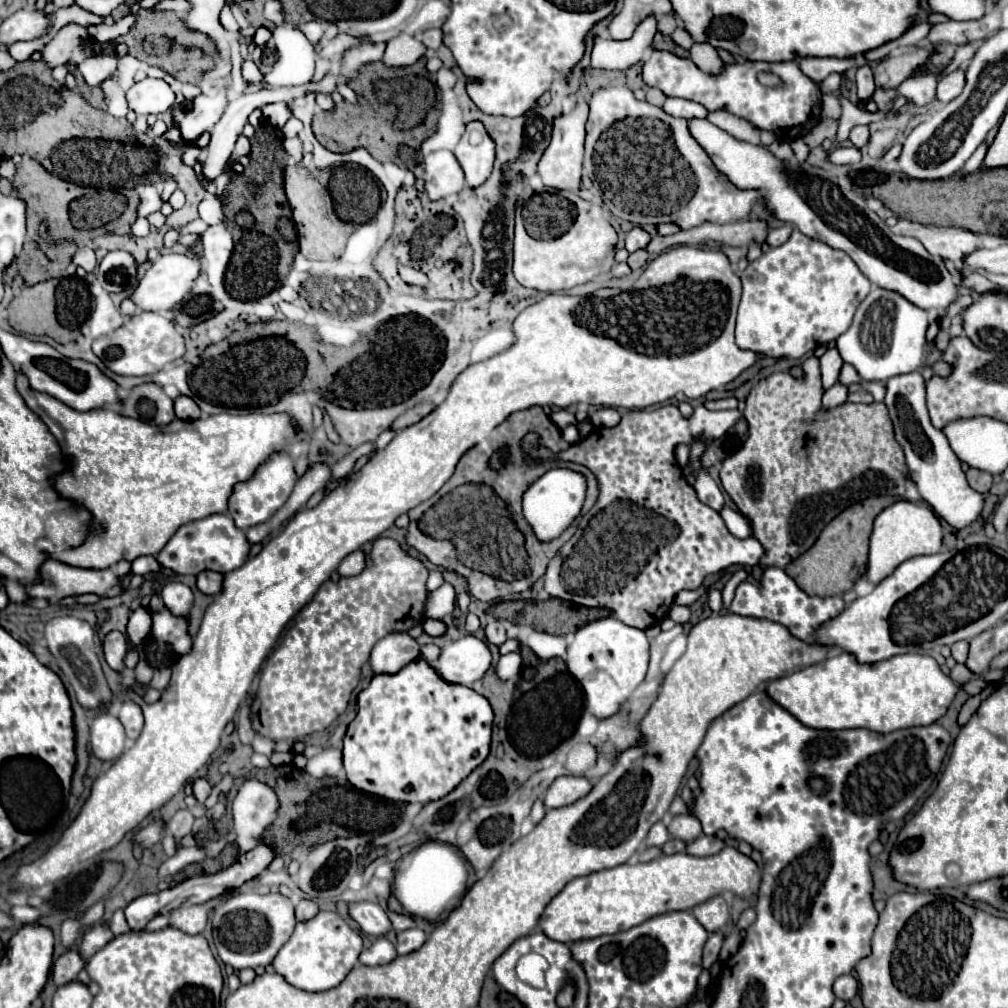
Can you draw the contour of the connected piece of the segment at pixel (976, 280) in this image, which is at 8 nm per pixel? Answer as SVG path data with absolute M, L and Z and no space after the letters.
M973 272L969 276L963 276L961 282L959 282L959 288L967 288L971 292L971 296L977 296L977 294L983 294L983 290L1001 290L999 286L991 284L983 274L979 272Z

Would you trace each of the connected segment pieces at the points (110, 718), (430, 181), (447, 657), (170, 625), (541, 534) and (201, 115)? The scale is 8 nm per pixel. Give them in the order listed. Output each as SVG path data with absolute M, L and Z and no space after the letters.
M101 710L91 724L91 750L101 760L115 760L125 750L125 728L121 720L109 712Z
M451 150L425 156L425 190L433 200L457 194L465 186L465 174Z
M465 634L441 650L437 672L447 682L471 686L485 676L491 660L489 644L473 634Z
M167 608L153 614L153 630L151 630L153 642L149 644L149 652L157 652L155 654L157 660L161 660L165 652L173 652L177 656L187 654L193 642L193 638L187 632L187 624L189 618L177 618Z
M555 468L541 476L523 496L523 514L541 542L557 538L581 512L585 500L585 476L569 468Z
M221 90L219 94L201 94L195 100L175 108L173 120L175 126L179 126L181 130L181 138L183 140L199 138L209 126L213 126L219 120L219 114L223 114L225 104L227 104L225 90Z

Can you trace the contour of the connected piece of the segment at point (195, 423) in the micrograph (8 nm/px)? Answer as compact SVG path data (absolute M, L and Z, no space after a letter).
M19 374L17 376L17 390L27 402L27 406L43 418L49 426L51 434L61 444L61 452L67 456L67 470L55 478L55 490L69 500L85 506L93 512L93 532L75 550L57 550L51 552L51 558L59 562L67 562L69 566L79 568L109 568L119 560L133 562L143 554L157 556L167 540L179 530L183 524L205 518L209 514L223 514L229 506L229 496L237 482L251 480L255 470L269 460L275 452L289 450L289 444L297 440L299 428L295 426L293 418L285 412L264 414L250 412L247 414L219 414L203 416L199 420L173 420L171 432L161 426L151 426L127 416L121 416L113 410L87 410L77 412L71 410L67 404L51 398L47 394L39 394L31 390L29 380Z

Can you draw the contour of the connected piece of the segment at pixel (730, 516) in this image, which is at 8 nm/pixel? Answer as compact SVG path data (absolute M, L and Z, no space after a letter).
M723 508L721 510L721 518L725 520L729 532L735 536L735 538L749 538L751 536L751 522L737 510L731 510L731 508Z

